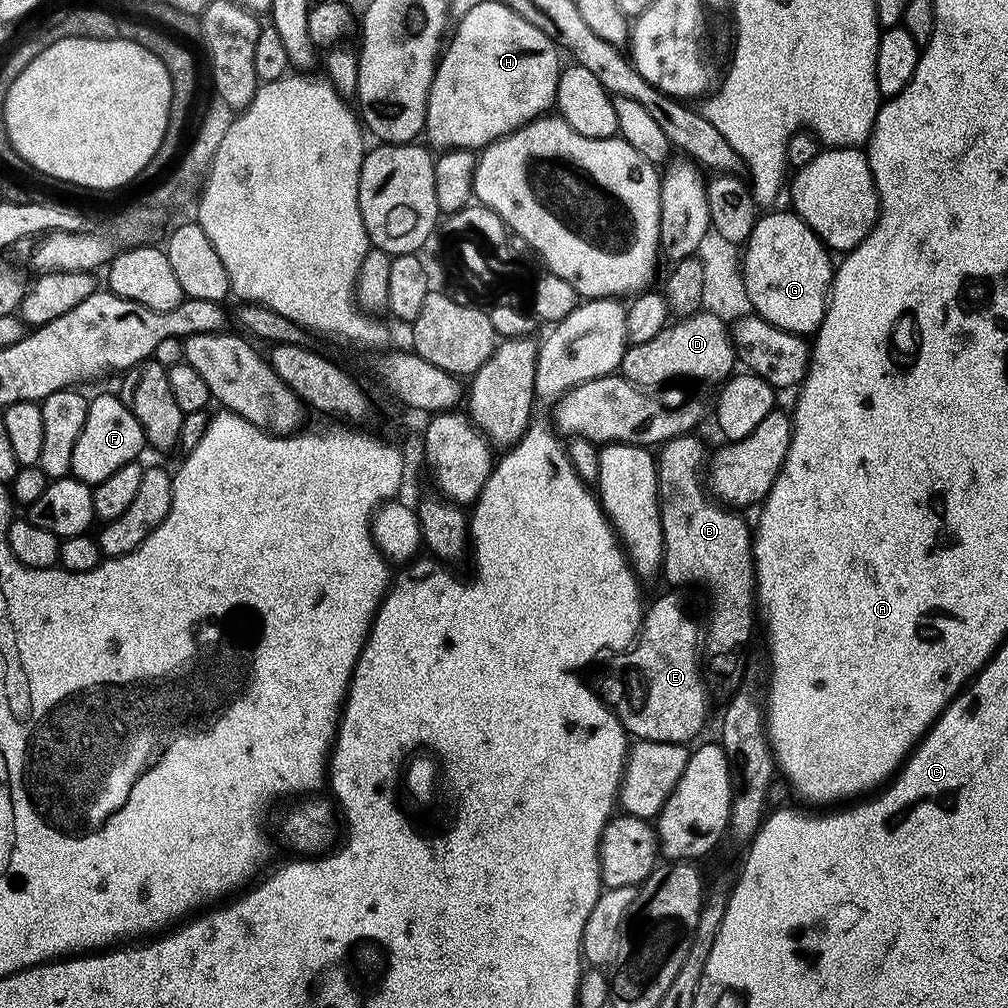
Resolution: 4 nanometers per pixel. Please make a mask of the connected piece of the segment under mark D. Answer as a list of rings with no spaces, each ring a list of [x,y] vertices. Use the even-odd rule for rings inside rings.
[[[701,310],[669,323],[667,328],[654,334],[650,342],[625,348],[619,371],[634,384],[660,386],[656,384],[676,380],[679,376],[689,376],[692,380],[723,382],[733,375],[737,364],[736,347],[732,345],[729,325],[722,318]]]

